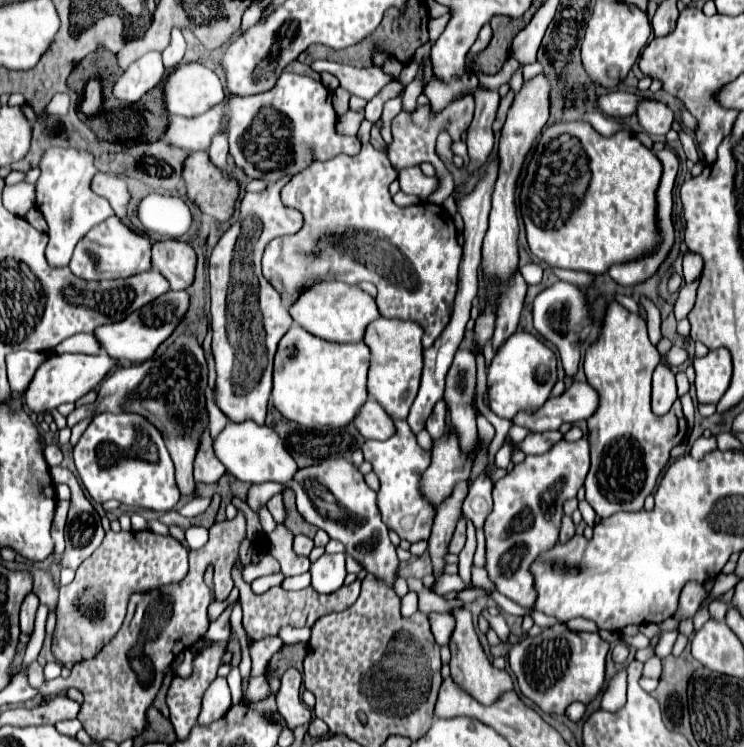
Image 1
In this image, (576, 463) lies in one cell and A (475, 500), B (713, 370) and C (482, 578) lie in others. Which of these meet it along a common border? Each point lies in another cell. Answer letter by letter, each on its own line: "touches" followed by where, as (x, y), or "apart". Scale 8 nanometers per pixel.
A: touches (492, 505)
B: apart
C: touches (489, 579)

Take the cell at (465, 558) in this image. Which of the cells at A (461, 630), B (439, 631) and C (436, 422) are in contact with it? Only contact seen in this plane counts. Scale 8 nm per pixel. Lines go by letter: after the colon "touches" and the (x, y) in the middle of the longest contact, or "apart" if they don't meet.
A: apart
B: apart
C: apart

